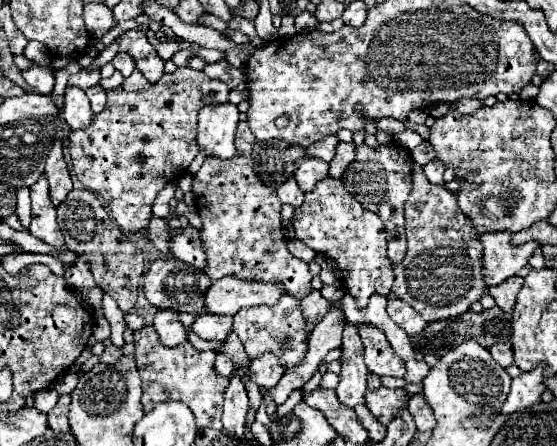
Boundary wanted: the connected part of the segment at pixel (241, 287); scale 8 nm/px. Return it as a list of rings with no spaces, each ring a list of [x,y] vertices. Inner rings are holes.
[[[220,278],[216,280],[204,296],[204,312],[208,314],[238,314],[242,306],[260,306],[280,300],[284,290],[280,284],[266,282],[248,282],[242,278]]]

